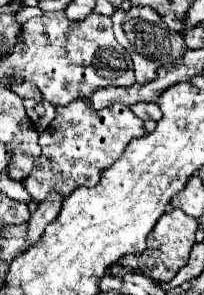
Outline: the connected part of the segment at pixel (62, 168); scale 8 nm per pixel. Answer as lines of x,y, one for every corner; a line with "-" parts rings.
76,100
68,106
58,106
56,118
40,132
38,144
42,154
34,160
34,168
24,180
24,186
34,200
44,200
52,190
60,190
60,194
66,196
78,186
92,186
100,180
100,170
112,166
112,162
120,158
124,146
144,134
144,122
124,104
94,110
90,102

